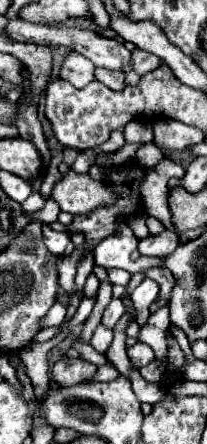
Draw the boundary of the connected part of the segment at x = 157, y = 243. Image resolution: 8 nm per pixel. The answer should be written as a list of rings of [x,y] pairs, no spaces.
[[[162,231],[160,235],[150,235],[148,239],[142,239],[138,243],[140,255],[152,255],[152,257],[166,257],[176,249],[178,235],[172,231]]]

